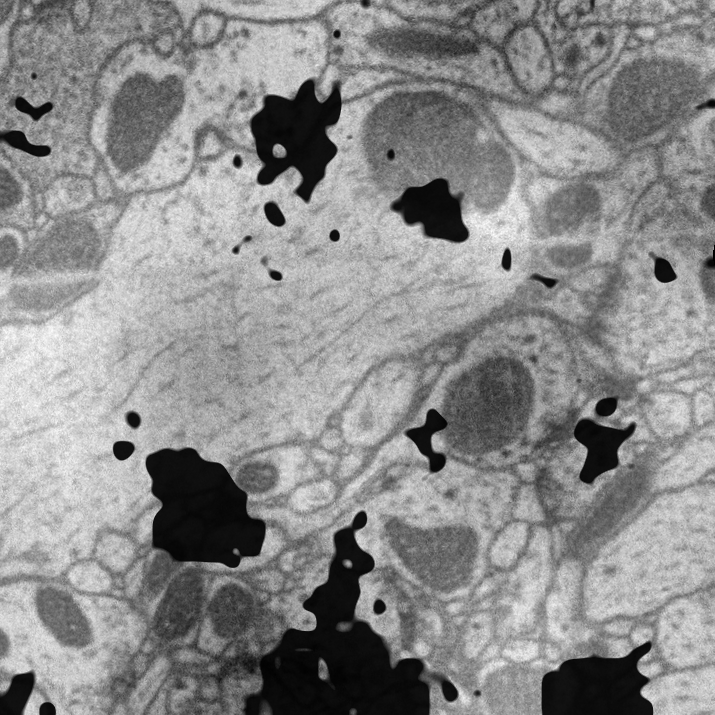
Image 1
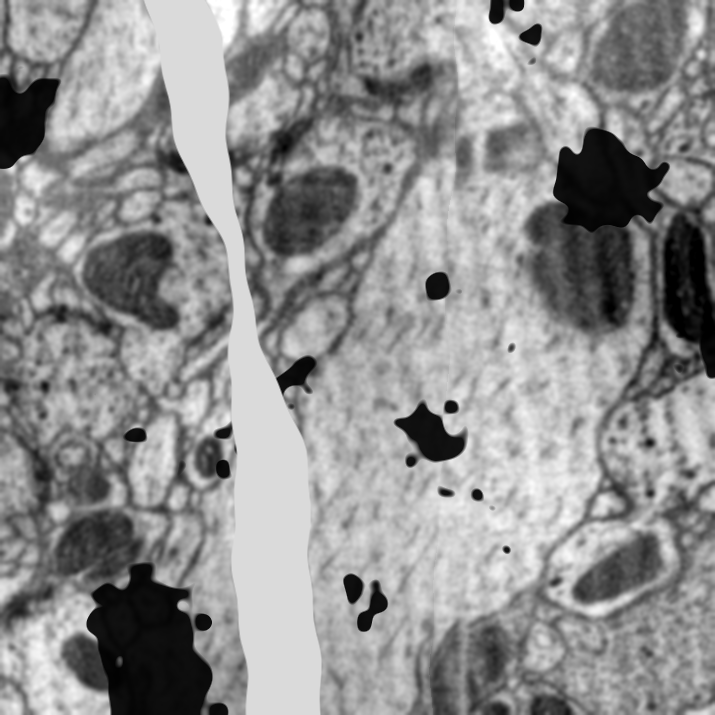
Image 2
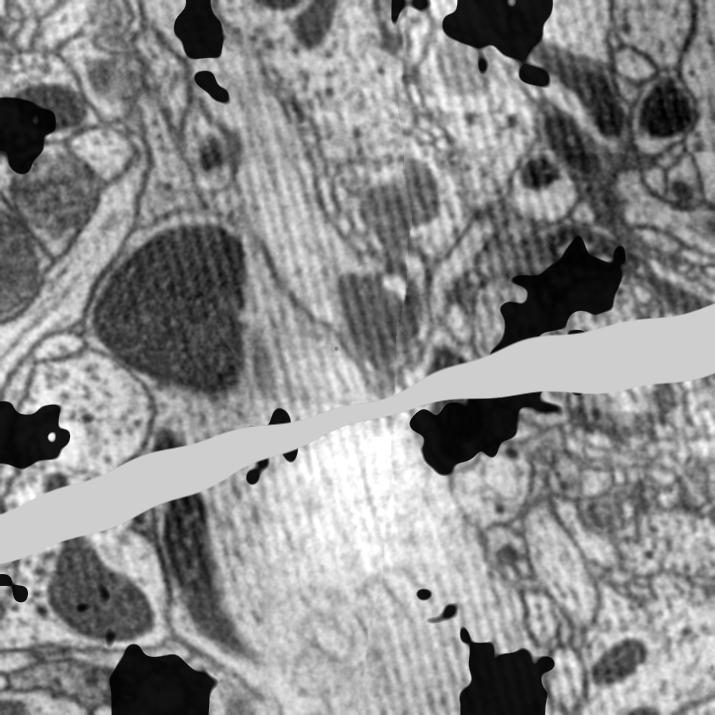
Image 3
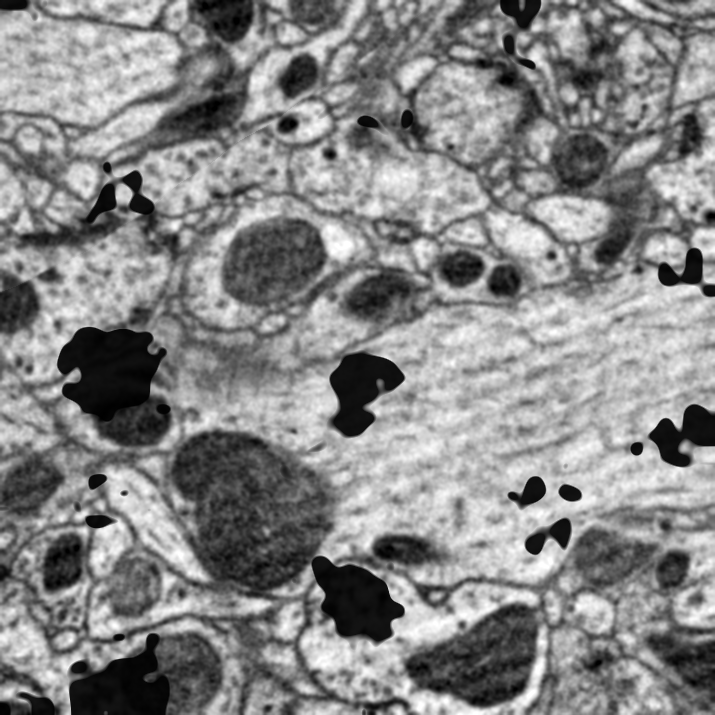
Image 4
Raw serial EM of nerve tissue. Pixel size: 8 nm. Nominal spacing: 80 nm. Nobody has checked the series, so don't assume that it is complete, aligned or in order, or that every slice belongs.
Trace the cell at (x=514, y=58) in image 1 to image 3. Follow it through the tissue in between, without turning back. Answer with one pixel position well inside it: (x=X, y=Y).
(x=107, y=153)

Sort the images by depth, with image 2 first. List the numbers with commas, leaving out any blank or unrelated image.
2, 1, 4, 3

